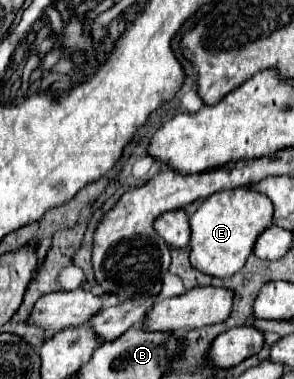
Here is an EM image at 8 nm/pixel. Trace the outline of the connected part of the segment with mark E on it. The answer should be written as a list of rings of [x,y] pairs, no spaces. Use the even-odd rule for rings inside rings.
[[[251,188],[211,194],[189,218],[191,266],[195,270],[203,270],[203,274],[217,278],[233,276],[241,270],[241,266],[245,266],[245,260],[253,252],[253,242],[257,240],[257,236],[271,226],[271,216],[273,204],[269,204],[269,198],[259,192],[253,192]]]

